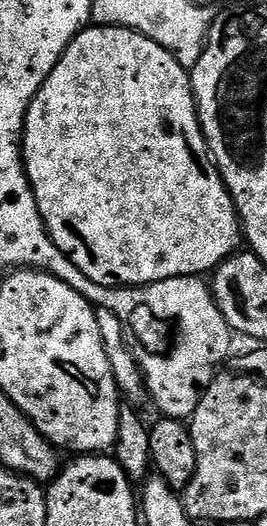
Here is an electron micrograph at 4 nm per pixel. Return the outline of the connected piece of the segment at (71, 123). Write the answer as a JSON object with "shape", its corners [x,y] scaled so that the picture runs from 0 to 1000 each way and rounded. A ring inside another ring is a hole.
{"shape":[[[333,48],[277,70],[277,78],[262,78],[217,124],[202,124],[187,146],[172,146],[150,173],[120,186],[105,221],[90,226],[82,300],[90,325],[105,331],[180,449],[341,538],[386,546],[539,546],[554,538],[685,523],[764,527],[805,515],[831,496],[888,483],[903,468],[899,407],[884,401],[869,369],[846,359],[839,338],[779,291],[779,272],[764,264],[764,247],[749,241],[708,137],[682,124],[667,124],[667,116],[652,116],[652,108],[622,101],[607,86],[562,78],[562,70],[524,67],[513,59],[491,59],[479,51]]]}

